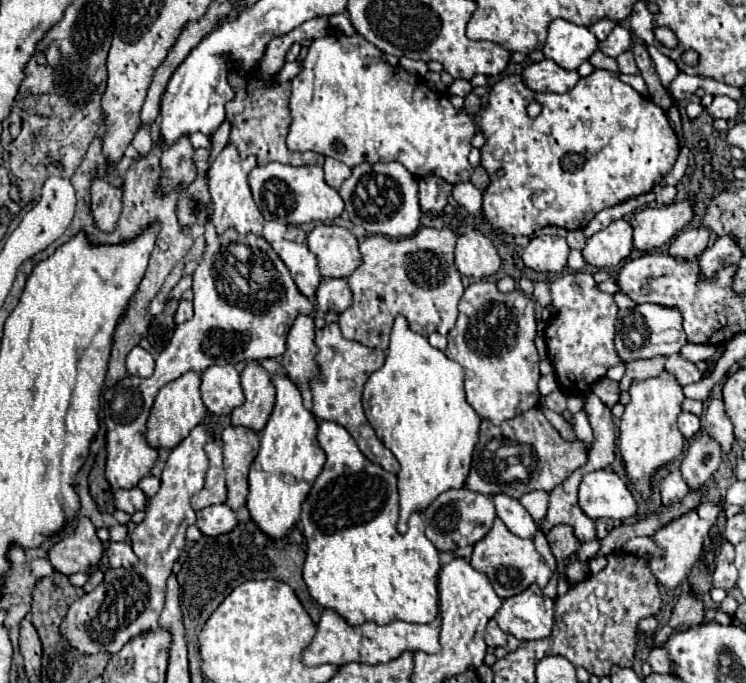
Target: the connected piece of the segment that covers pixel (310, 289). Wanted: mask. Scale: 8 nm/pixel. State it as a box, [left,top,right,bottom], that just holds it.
[271,240,321,300]

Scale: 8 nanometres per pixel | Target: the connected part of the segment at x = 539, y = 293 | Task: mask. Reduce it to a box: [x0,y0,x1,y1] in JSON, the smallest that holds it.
[533,280,551,308]

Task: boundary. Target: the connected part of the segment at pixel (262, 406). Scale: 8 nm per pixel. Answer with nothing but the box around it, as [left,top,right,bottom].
[231,362,273,432]

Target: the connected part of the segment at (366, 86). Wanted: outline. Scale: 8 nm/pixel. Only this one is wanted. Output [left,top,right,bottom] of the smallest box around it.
[287,34,475,186]

